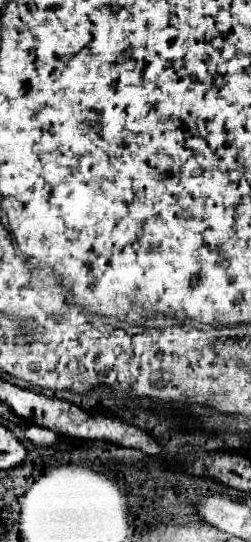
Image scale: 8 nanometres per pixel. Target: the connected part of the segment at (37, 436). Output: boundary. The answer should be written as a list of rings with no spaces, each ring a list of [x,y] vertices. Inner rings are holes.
[[[29,426],[27,432],[25,432],[25,436],[27,436],[31,442],[39,444],[39,446],[49,446],[49,444],[53,444],[53,442],[57,440],[57,434],[53,434],[53,432],[47,430],[47,428],[39,428],[39,426]]]

